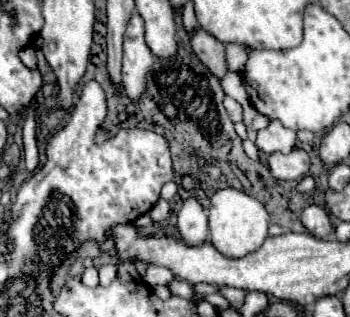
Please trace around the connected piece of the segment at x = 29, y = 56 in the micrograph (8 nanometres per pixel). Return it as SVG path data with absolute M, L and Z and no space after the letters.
M32 46L20 50L18 56L26 67L30 69L37 68L36 49Z

